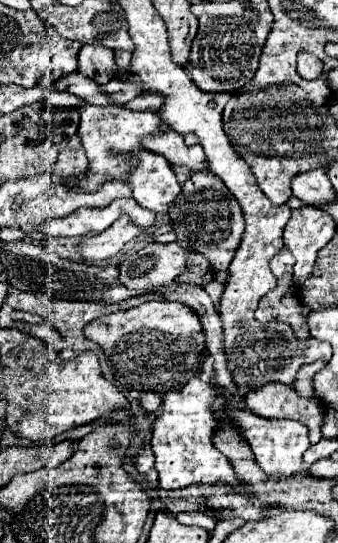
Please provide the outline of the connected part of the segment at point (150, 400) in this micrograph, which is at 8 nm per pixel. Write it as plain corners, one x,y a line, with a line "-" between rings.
142,393
140,403
142,403
142,407
146,411
158,411
158,407
162,407
162,395
158,395
158,393

